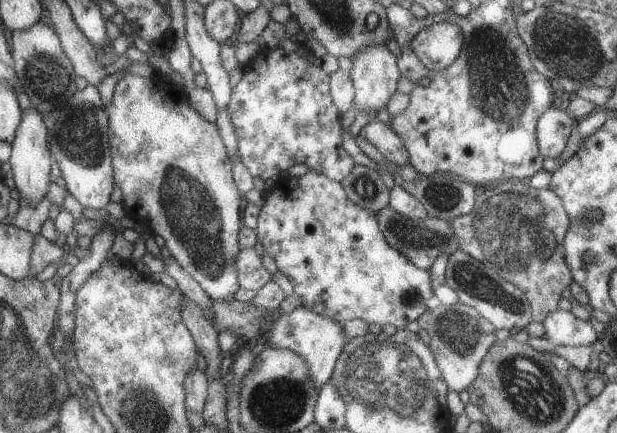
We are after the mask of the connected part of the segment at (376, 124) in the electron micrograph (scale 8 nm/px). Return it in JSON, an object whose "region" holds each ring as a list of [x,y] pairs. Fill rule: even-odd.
{"region":[[[373,119],[361,128],[358,135],[373,145],[387,162],[399,167],[409,163],[409,155],[403,147],[401,139],[388,124]]]}

